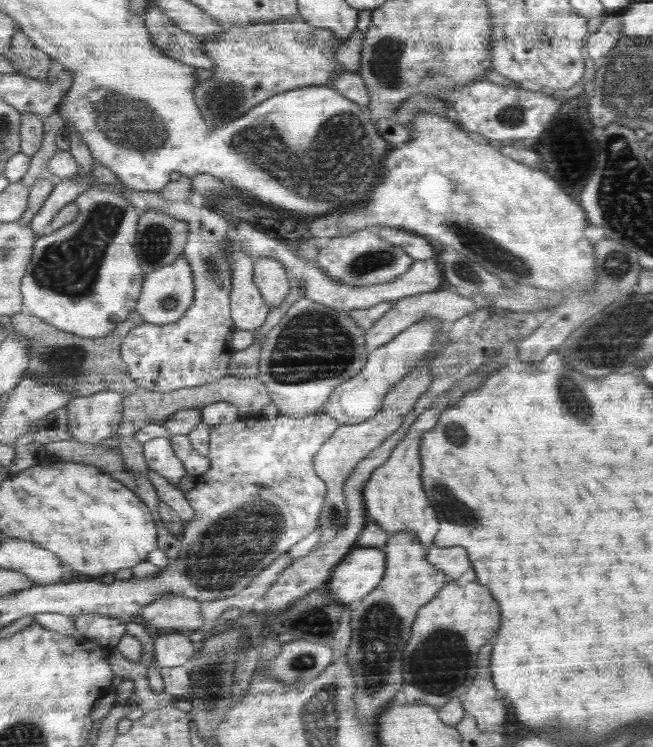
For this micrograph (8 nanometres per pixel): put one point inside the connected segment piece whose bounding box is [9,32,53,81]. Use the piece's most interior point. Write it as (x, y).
(25, 54)

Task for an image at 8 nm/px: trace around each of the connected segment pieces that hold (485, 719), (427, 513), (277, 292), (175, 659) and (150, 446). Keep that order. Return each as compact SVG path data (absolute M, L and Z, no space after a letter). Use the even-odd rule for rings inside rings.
M492 642L484 643L484 650L480 651L479 675L476 676L476 682L471 684L467 694L462 696L463 708L466 714L472 715L477 722L477 727L481 731L493 730L492 726L502 724L506 721L506 708L498 700L495 686L492 686L490 674L490 652L492 652Z
M502 349L491 351L492 358L488 359L484 366L476 369L472 376L456 382L450 390L436 399L428 410L418 415L414 423L408 427L406 435L394 447L388 460L372 471L363 493L365 510L368 520L371 519L378 523L380 527L384 527L388 531L388 536L392 536L398 531L410 530L416 533L416 536L426 549L429 549L434 543L435 536L439 532L439 517L430 507L421 481L420 442L422 442L422 436L438 426L439 417L447 408L454 406L456 402L460 402L468 392L478 390L488 376L506 366L508 358L502 358Z
M272 257L256 259L253 264L253 284L270 308L282 304L292 286L286 265Z
M163 631L156 633L156 657L162 667L182 666L194 654L194 646L188 640L188 633Z
M162 437L150 440L145 444L145 455L151 470L160 472L172 486L177 487L180 480L187 476L181 460L172 450L172 440Z

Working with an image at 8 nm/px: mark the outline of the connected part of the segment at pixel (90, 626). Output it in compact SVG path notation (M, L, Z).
M91 612L73 619L76 631L80 631L87 639L100 642L104 646L117 647L122 638L128 634L128 624L122 622L120 618Z

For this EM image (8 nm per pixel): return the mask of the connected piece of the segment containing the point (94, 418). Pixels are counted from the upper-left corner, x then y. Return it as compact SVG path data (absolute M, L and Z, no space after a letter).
M116 391L76 397L67 408L74 439L82 444L96 445L116 437L128 411L124 395Z

